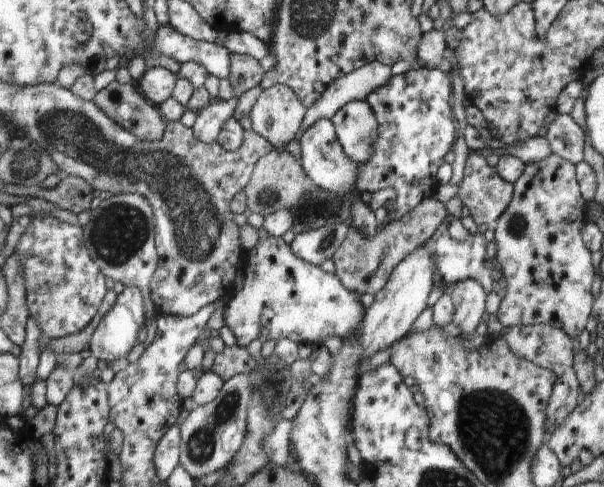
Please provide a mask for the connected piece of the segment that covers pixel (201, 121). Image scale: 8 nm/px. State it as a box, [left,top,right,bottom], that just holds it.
[194,98,237,143]

